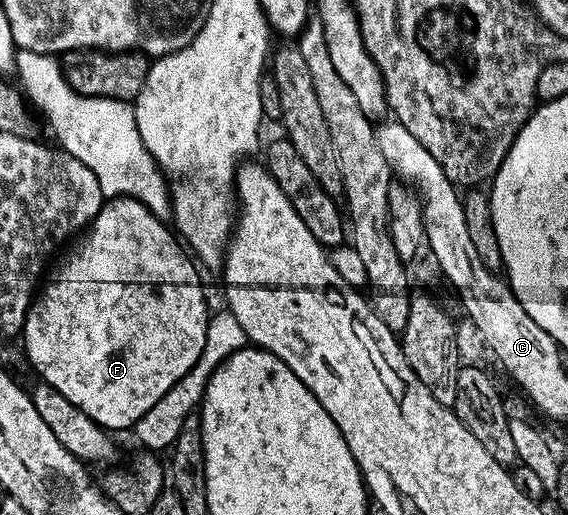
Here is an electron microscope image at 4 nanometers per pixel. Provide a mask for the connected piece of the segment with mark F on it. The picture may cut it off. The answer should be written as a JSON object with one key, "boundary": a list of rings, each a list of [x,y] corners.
{"boundary":[[[123,197],[107,200],[100,212],[92,219],[87,230],[75,240],[77,243],[73,245],[72,252],[65,257],[64,267],[68,271],[58,272],[56,279],[50,280],[48,284],[45,282],[39,288],[32,306],[28,308],[28,316],[24,319],[22,340],[24,339],[24,347],[28,350],[28,359],[32,362],[33,369],[40,374],[39,378],[54,389],[58,389],[58,393],[62,393],[66,401],[82,409],[82,413],[86,413],[97,425],[112,433],[117,433],[116,431],[122,430],[123,427],[131,428],[136,424],[143,414],[191,369],[202,355],[203,347],[206,345],[210,308],[208,309],[208,303],[204,300],[204,287],[200,284],[199,273],[196,272],[197,264],[178,242],[177,236],[173,234],[170,227],[168,232],[167,226],[169,227],[169,224],[158,218],[146,205],[142,205],[142,201]]]}

